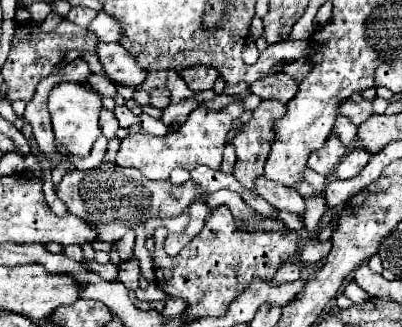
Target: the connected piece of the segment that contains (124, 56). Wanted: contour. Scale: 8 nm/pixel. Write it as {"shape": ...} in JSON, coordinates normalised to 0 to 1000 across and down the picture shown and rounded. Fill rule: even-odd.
{"shape":[[[241,128],[241,177],[256,196],[271,239],[311,263],[351,263],[361,245],[361,214],[336,190],[336,177],[301,135]]]}

